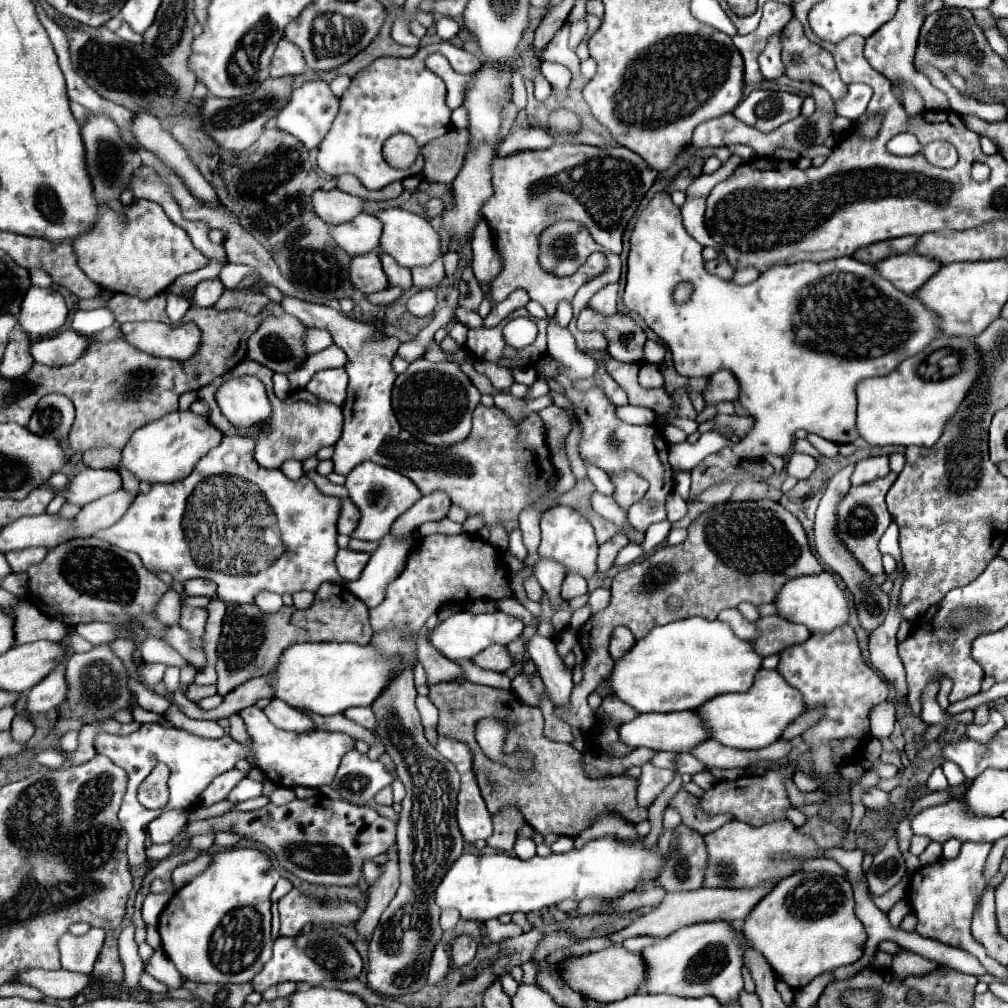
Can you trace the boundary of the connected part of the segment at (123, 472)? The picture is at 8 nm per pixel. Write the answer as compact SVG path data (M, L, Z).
M123 467L119 468L119 473L123 481L122 488L128 490L128 492L132 492L132 494L136 494L136 491L139 489L139 481L137 478Z

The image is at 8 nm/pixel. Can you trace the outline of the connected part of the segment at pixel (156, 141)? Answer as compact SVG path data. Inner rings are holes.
M144 112L136 114L132 132L138 144L160 156L164 164L168 164L186 182L186 186L196 198L200 198L202 202L216 202L216 192L212 190L212 186L206 182L200 170L190 162L186 150L174 140L174 136L160 126L156 116Z

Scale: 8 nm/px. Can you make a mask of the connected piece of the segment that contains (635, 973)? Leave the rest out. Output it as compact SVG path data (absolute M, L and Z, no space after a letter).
M616 944L606 950L568 960L562 968L562 976L576 992L582 992L586 998L600 1004L608 1004L640 992L640 986L644 984L644 958L640 958L640 952L630 952L622 944Z

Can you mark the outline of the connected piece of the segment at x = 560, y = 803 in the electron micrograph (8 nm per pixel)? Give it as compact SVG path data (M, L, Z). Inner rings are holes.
M464 680L464 682L440 682L436 686L430 686L428 696L440 710L438 732L442 736L468 742L468 746L474 750L476 778L482 790L482 798L492 814L506 804L516 804L522 810L526 822L540 834L558 834L570 838L578 836L594 820L594 816L604 810L618 812L634 824L644 822L648 818L648 808L640 808L636 802L636 790L638 790L636 778L630 776L596 778L596 780L584 778L584 774L580 774L580 758L584 758L584 754L572 748L570 744L548 740L542 734L544 718L540 708L524 706L510 690L478 686ZM482 718L498 718L508 726L506 754L512 754L514 750L526 750L534 754L536 758L534 772L522 776L484 756L474 738L474 728Z

